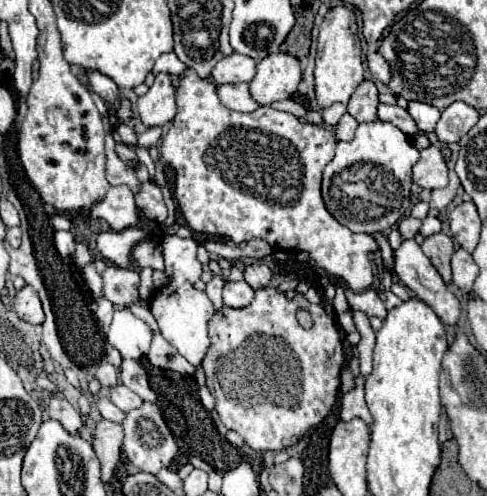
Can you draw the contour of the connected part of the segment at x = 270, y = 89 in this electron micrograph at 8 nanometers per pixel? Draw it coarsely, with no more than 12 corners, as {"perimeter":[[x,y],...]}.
{"perimeter":[[270,53],[256,65],[250,95],[270,105],[294,95],[296,57]]}

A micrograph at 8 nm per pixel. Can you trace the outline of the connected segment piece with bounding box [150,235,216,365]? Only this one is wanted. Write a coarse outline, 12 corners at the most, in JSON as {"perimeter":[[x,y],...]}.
{"perimeter":[[164,237],[166,275],[150,311],[192,365],[208,347],[214,307],[194,239]]}

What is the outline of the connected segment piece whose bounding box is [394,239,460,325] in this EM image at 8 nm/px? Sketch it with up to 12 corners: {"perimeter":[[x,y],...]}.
{"perimeter":[[414,239],[394,251],[398,279],[456,325],[460,301]]}

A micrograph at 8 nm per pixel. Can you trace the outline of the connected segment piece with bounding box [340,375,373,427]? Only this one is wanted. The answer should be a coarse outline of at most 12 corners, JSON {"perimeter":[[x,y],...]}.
{"perimeter":[[364,381],[342,395],[340,419],[361,418],[371,427],[373,418],[364,401]]}

